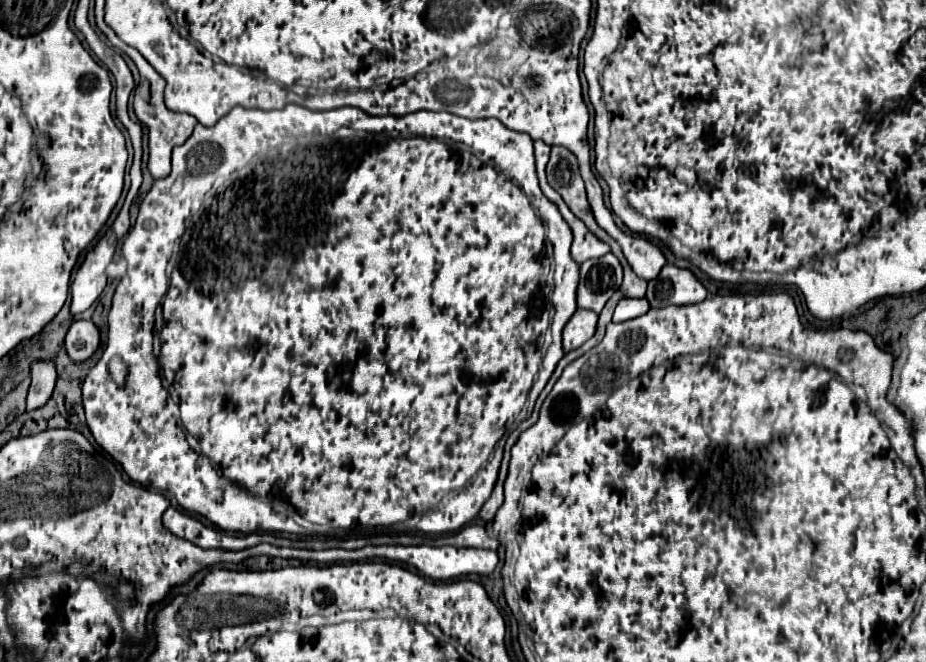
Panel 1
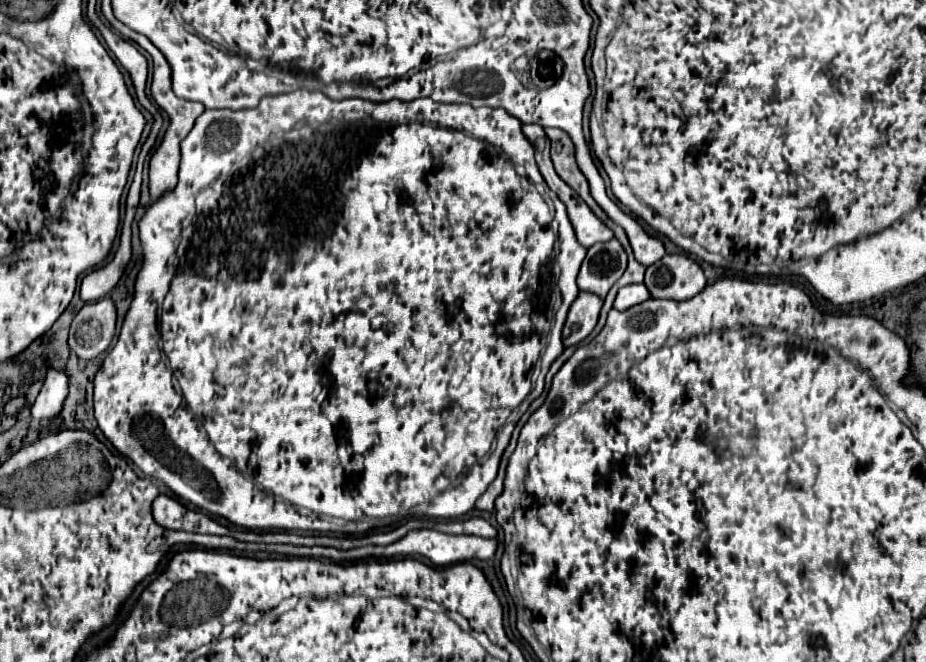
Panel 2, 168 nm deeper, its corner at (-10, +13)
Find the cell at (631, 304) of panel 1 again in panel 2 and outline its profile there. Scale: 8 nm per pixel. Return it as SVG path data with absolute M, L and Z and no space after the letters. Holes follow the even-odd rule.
M631 284L631 286L623 286L615 298L615 308L617 310L627 310L635 304L641 304L645 300L649 300L649 290L645 284Z

